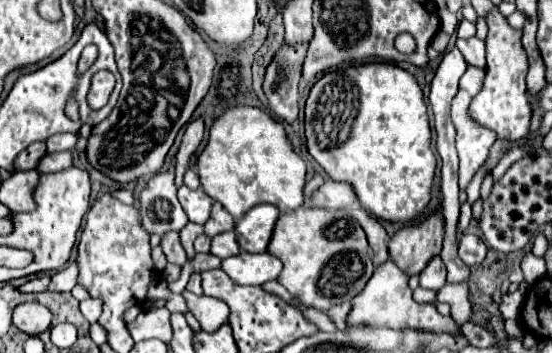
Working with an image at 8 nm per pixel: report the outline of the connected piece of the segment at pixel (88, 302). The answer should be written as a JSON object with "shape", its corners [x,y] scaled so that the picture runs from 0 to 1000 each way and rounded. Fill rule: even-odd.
{"shape":[[[154,847],[154,853],[147,853],[143,858],[143,881],[150,887],[150,898],[161,909],[161,915],[172,915],[176,904],[179,904],[179,892],[183,892],[183,847]]]}

